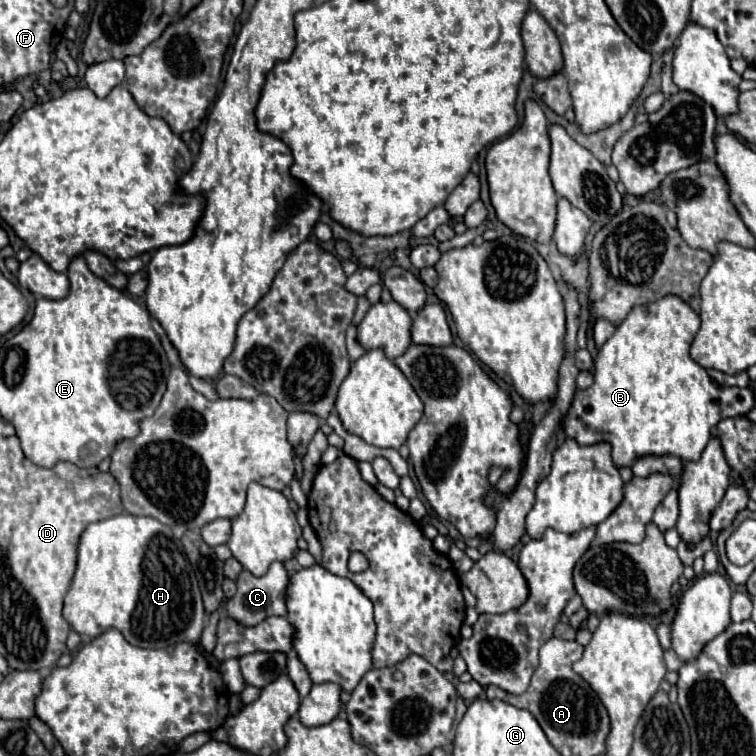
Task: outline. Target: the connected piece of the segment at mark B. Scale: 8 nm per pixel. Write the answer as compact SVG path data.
M667 294L651 304L635 306L615 328L615 334L601 346L595 358L595 382L581 394L575 394L563 422L565 434L585 446L609 442L615 466L631 466L635 458L645 454L673 454L681 460L697 460L709 442L711 428L719 420L745 416L755 406L755 396L749 388L719 386L707 370L689 356L689 346L697 330L699 314L675 294Z

